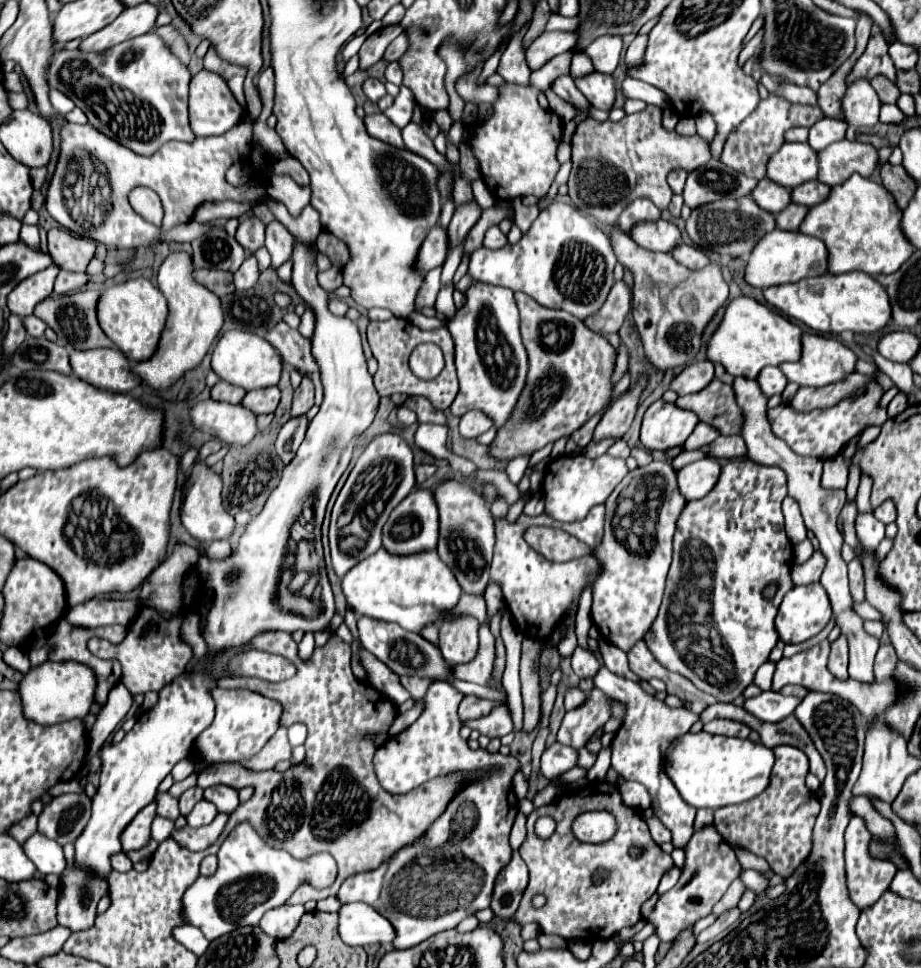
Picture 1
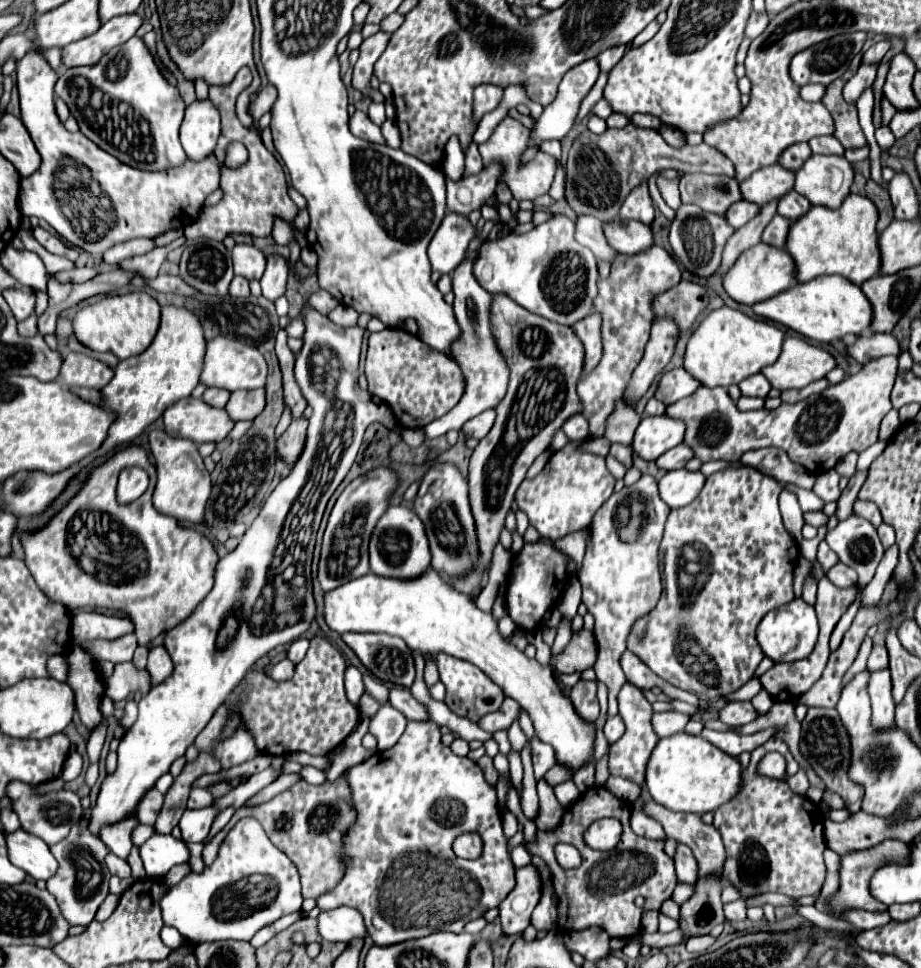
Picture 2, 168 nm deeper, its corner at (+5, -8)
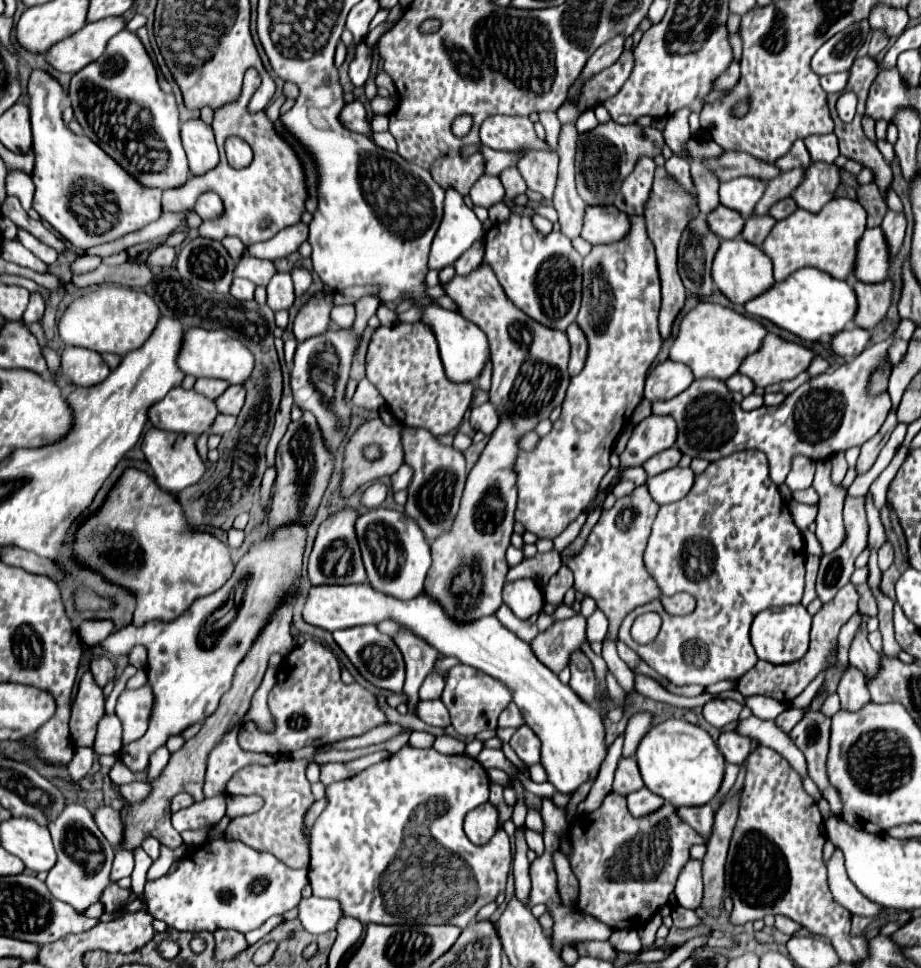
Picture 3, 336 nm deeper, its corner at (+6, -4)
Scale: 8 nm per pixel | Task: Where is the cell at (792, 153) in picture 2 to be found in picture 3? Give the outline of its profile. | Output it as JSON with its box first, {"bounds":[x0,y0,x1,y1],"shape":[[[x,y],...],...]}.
{"bounds":[775,140,811,170],"shape":[[[797,140],[797,142],[793,144],[793,148],[791,148],[785,156],[781,156],[781,160],[775,162],[775,166],[777,166],[779,170],[793,170],[793,168],[799,168],[799,166],[801,166],[801,168],[811,166],[811,156],[809,156],[803,140]]]}

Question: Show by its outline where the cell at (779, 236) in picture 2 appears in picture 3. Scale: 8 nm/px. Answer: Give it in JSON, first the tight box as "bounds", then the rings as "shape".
{"bounds":[741,216,775,246],"shape":[[[749,216],[745,220],[745,226],[741,230],[741,236],[755,246],[761,246],[763,240],[767,238],[767,234],[771,232],[775,220],[771,216]]]}

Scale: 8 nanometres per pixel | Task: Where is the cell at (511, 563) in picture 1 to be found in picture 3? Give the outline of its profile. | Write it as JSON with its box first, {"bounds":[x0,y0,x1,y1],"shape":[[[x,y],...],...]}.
{"bounds":[503,580,543,620],"shape":[[[515,580],[505,584],[503,602],[517,618],[527,620],[543,608],[543,592],[535,580]]]}

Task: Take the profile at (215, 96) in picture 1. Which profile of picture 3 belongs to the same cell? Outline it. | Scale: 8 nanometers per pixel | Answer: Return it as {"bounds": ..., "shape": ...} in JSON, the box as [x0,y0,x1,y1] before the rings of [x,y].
{"bounds":[181,120,219,176],"shape":[[[189,120],[181,124],[181,140],[193,176],[201,176],[219,164],[213,130],[203,120]]]}

